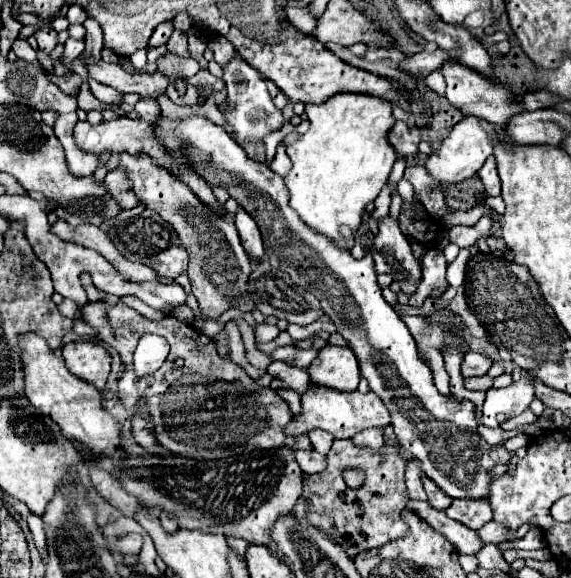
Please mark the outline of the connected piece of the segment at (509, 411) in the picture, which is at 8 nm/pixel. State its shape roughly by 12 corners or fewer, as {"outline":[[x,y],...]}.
{"outline":[[525,373],[503,389],[489,389],[481,423],[523,413],[533,401],[533,377]]}

